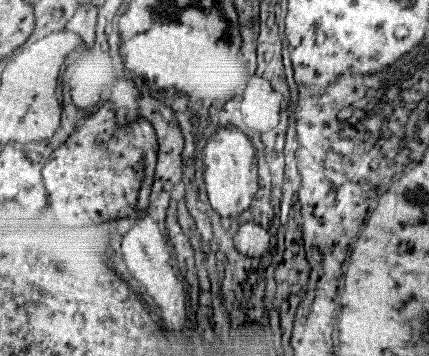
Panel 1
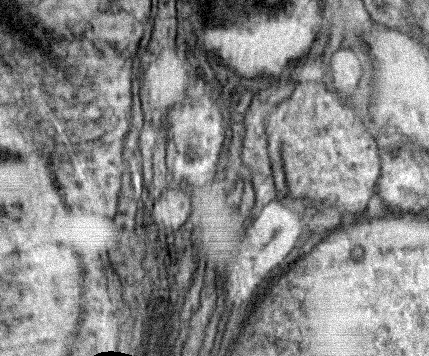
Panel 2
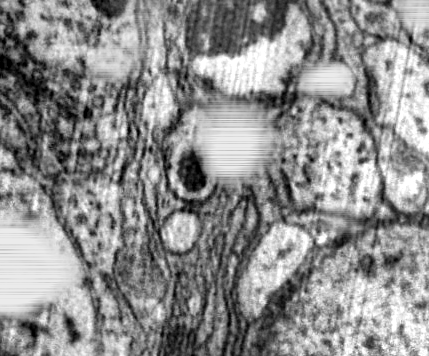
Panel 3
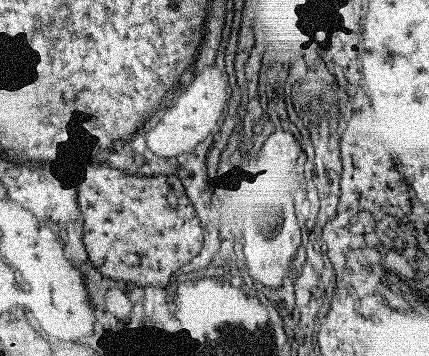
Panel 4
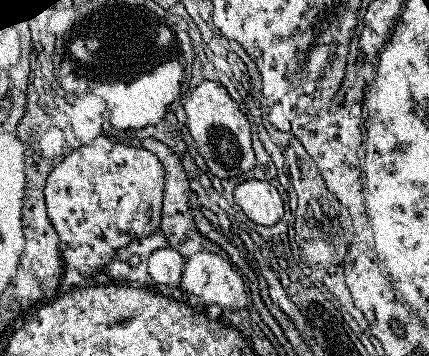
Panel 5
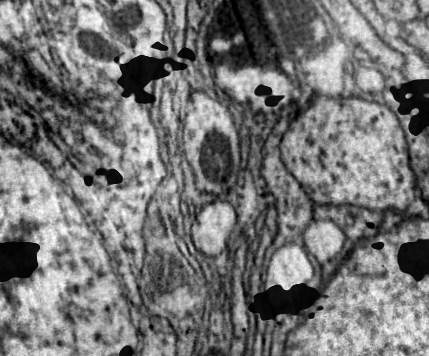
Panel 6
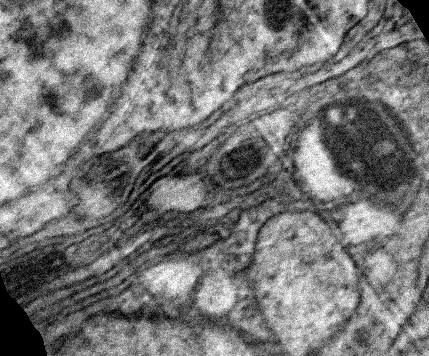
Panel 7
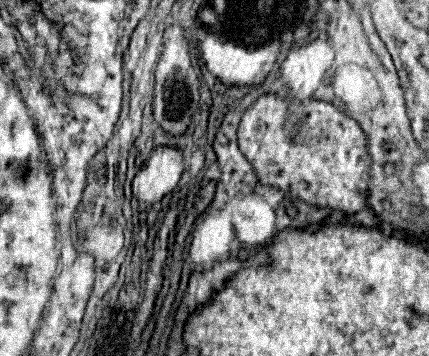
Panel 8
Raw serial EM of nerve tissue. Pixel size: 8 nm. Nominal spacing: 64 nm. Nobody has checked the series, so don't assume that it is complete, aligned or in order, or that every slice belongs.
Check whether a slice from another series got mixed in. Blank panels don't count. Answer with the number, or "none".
none

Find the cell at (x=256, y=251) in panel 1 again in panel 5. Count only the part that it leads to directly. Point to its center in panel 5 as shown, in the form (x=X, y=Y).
(x=260, y=203)

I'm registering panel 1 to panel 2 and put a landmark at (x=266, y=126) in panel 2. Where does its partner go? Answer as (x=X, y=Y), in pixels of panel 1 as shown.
(x=160, y=143)

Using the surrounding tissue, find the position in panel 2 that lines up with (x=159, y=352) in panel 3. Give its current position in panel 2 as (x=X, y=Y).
(x=143, y=323)

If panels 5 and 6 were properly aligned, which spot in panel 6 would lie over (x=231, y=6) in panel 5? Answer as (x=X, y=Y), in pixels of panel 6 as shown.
(x=143, y=48)

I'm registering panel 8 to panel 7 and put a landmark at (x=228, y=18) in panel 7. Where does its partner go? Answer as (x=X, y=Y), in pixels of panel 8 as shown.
(x=65, y=22)

